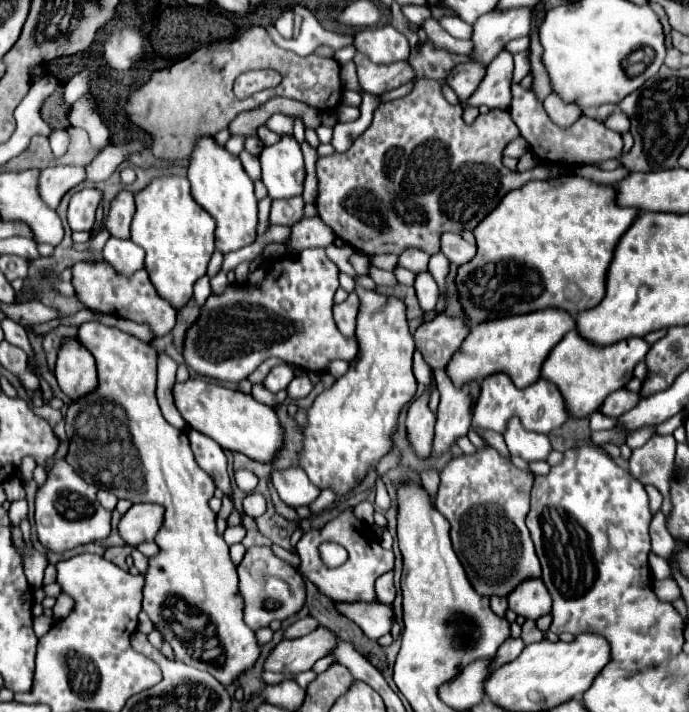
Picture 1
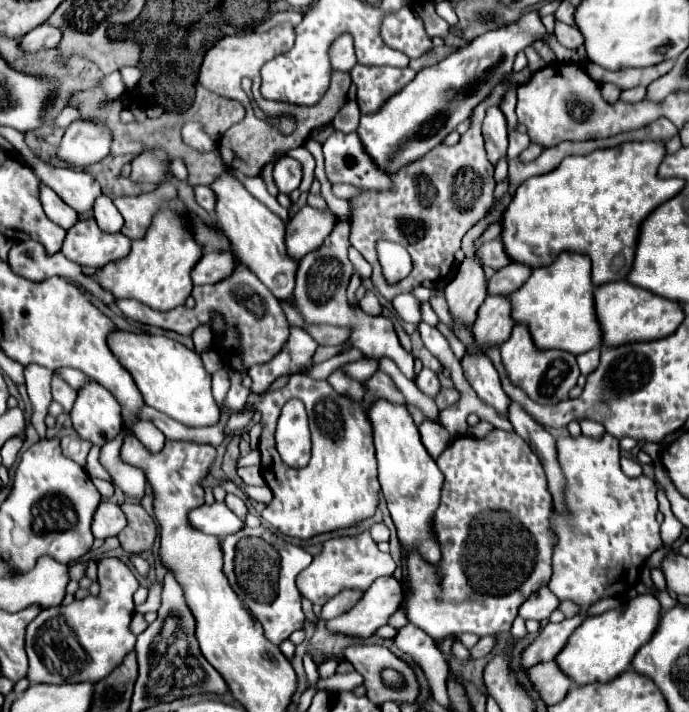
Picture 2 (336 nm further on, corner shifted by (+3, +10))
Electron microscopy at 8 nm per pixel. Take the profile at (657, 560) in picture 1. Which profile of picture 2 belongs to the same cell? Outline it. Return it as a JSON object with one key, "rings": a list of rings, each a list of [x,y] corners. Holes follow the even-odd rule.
{"rings":[[[642,594],[600,616],[590,616],[582,622],[582,628],[570,636],[556,662],[566,672],[566,676],[572,676],[576,686],[590,682],[610,682],[630,668],[634,654],[654,636],[660,626],[660,614],[660,602],[650,594]]]}

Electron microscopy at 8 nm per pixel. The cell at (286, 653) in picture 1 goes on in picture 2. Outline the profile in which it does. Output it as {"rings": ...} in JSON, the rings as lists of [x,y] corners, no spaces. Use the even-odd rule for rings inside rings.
{"rings":[[[394,576],[378,578],[362,596],[362,600],[342,616],[328,622],[328,628],[340,634],[352,634],[358,638],[370,638],[380,626],[388,624],[388,618],[400,610],[404,600],[402,582]]]}

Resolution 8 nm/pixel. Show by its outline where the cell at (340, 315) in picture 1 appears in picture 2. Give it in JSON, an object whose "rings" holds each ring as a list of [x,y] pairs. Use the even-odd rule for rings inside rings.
{"rings":[[[366,292],[366,296],[360,300],[360,308],[370,316],[380,316],[382,314],[382,306],[372,292]]]}

